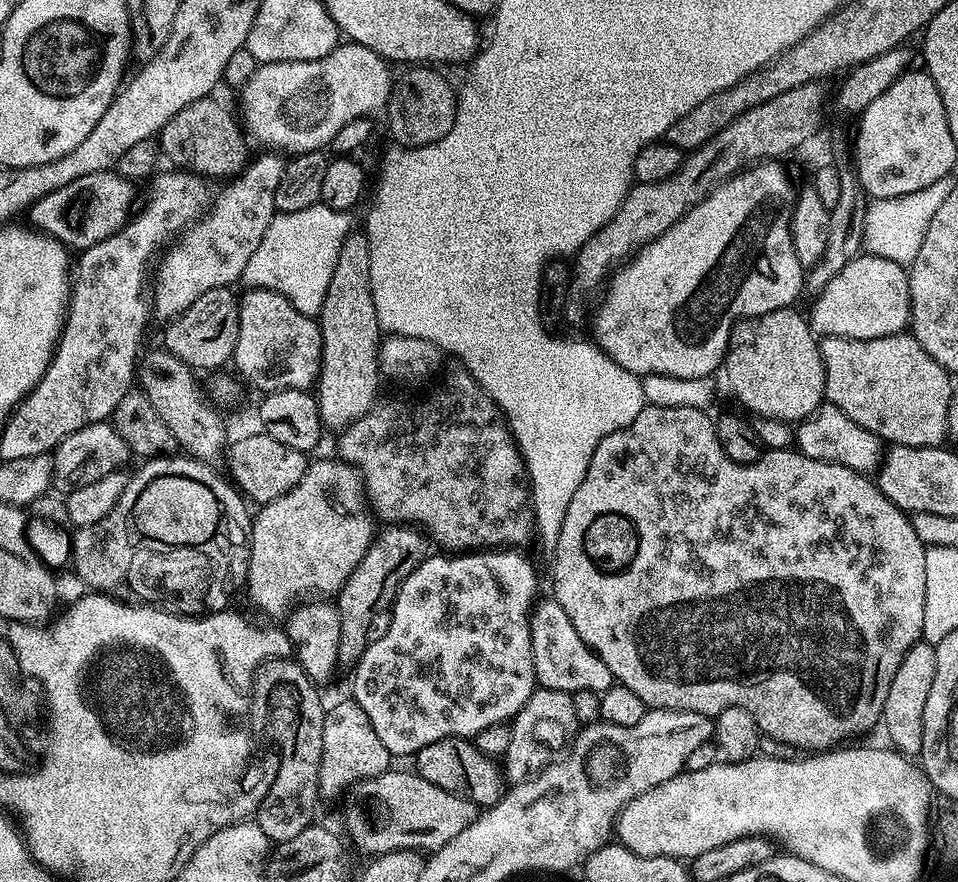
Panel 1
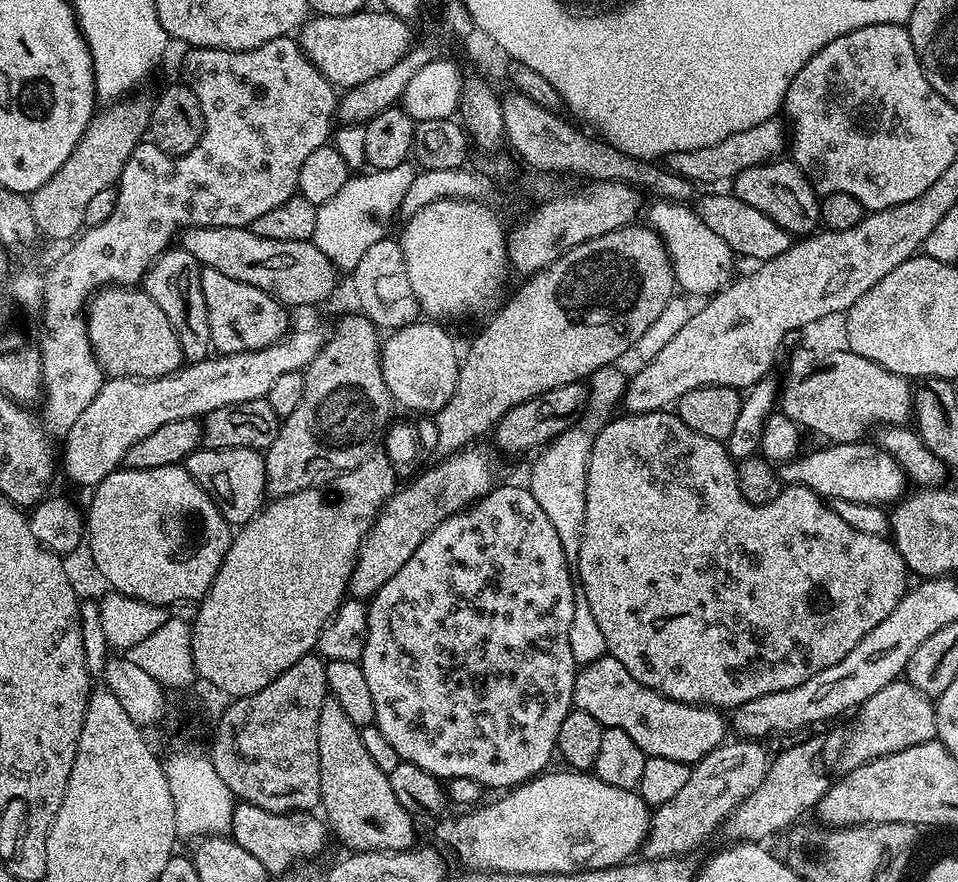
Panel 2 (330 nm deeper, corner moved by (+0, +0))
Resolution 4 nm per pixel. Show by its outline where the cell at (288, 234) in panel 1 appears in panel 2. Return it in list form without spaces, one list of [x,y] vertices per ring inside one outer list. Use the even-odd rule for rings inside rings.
[[[405,162],[394,166],[394,170],[368,170],[365,173],[365,176],[349,175],[346,186],[316,210],[318,222],[314,222],[311,241],[341,273],[352,274],[362,254],[386,236],[384,227],[391,222],[392,215],[395,217],[399,213],[402,198],[406,198],[406,190],[410,190],[410,182],[414,182],[417,169]]]

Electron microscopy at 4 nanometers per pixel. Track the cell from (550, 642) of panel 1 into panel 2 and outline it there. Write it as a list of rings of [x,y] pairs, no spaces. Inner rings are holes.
[[[607,654],[577,671],[572,702],[575,707],[586,710],[586,714],[598,718],[605,728],[626,730],[626,734],[630,734],[630,739],[643,750],[645,756],[674,758],[674,762],[694,766],[726,740],[726,716],[723,711],[666,698],[642,686],[632,677],[630,670],[618,662],[618,658]]]

